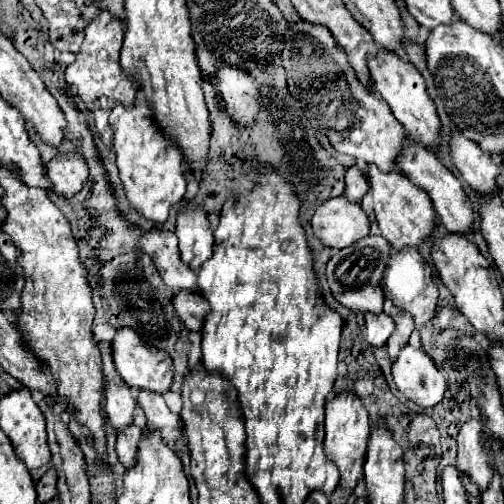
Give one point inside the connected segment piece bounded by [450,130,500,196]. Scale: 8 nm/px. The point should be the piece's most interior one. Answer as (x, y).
(478, 169)

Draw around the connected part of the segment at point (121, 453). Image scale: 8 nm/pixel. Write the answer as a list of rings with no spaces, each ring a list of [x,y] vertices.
[[[132,424],[128,426],[128,430],[118,430],[118,440],[116,440],[116,452],[118,458],[122,460],[122,464],[126,468],[130,468],[136,460],[136,452],[138,452],[138,440],[142,438],[142,428]]]

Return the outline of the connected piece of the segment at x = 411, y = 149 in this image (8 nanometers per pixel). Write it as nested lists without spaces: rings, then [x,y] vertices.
[[[408,138],[408,146],[404,150],[404,154],[398,158],[398,168],[416,184],[420,186],[432,200],[434,210],[440,216],[440,224],[450,232],[450,234],[472,234],[474,232],[474,210],[472,210],[472,202],[466,196],[460,180],[444,166],[440,164],[440,160],[436,158],[436,154],[432,154],[432,150],[426,150],[424,146],[412,142]]]

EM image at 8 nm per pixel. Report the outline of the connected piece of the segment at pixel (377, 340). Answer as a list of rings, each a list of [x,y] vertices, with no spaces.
[[[366,314],[366,340],[372,346],[384,346],[394,332],[394,320],[388,314]]]

